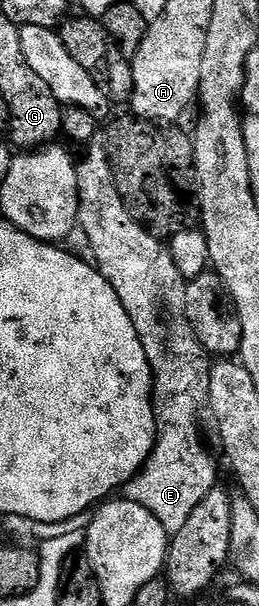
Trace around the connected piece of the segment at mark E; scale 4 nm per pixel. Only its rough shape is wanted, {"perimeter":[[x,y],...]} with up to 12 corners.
{"perimeter":[[108,146],[77,163],[78,226],[154,374],[154,451],[124,498],[167,535],[217,483],[198,427],[212,362]]}

